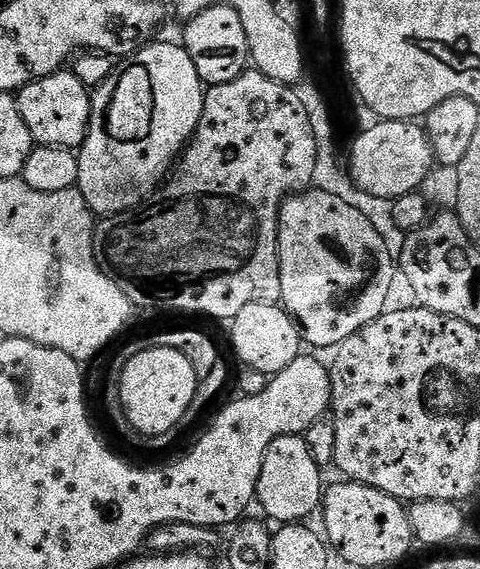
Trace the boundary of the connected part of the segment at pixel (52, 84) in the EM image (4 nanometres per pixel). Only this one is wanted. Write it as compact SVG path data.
M61 70L41 80L30 82L24 88L19 89L16 105L22 114L22 122L26 122L26 126L30 126L30 134L37 145L46 148L76 150L84 143L88 133L88 124L92 121L92 92L76 77L75 71Z

